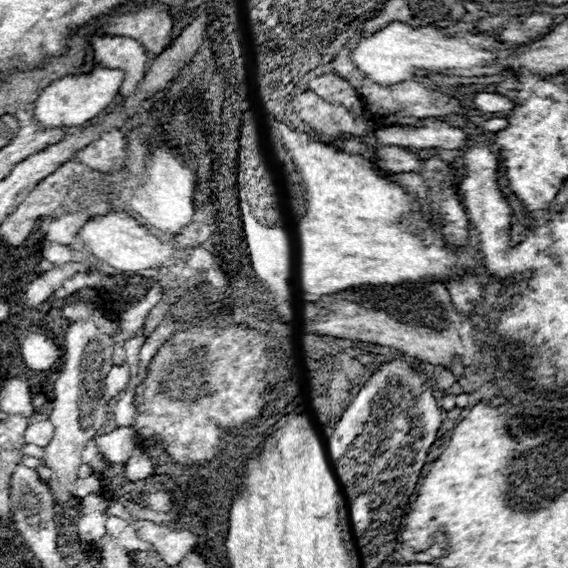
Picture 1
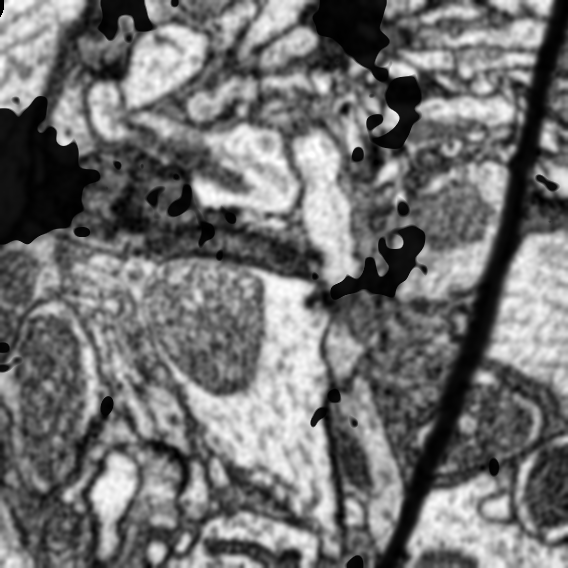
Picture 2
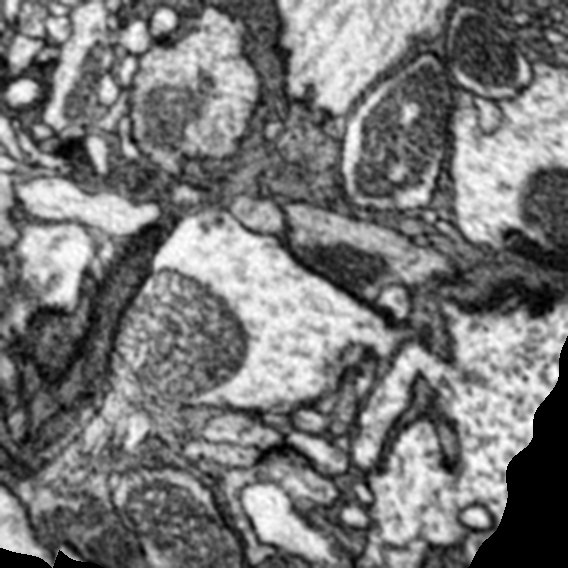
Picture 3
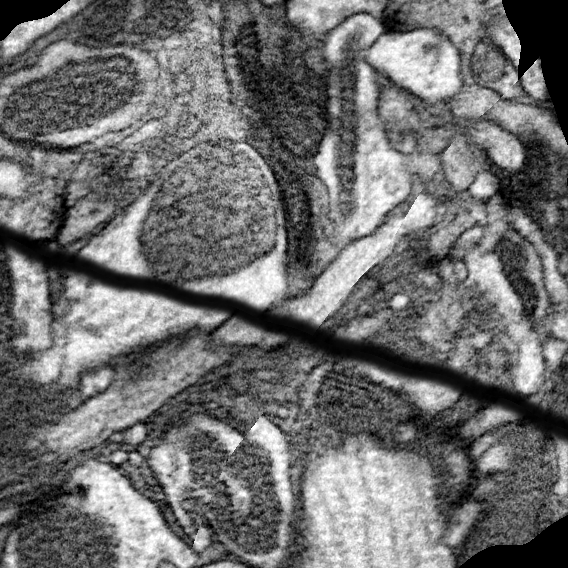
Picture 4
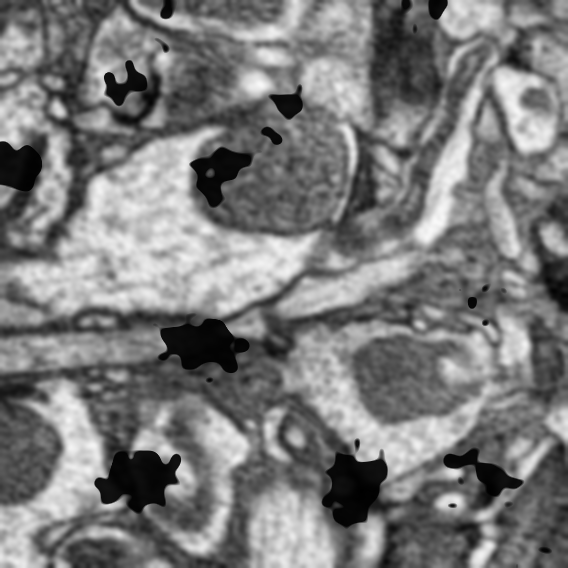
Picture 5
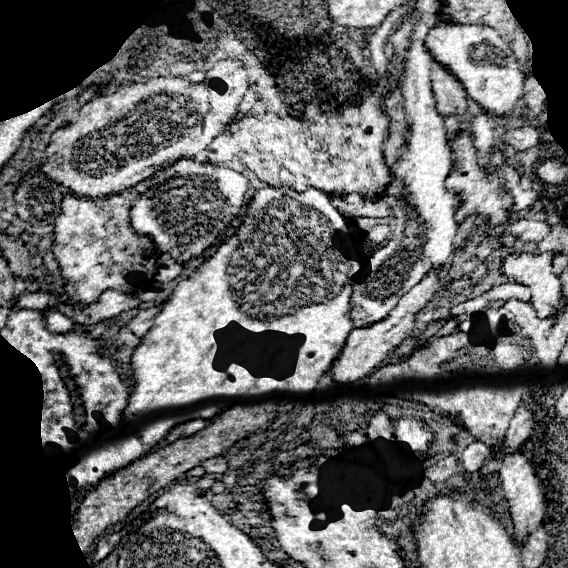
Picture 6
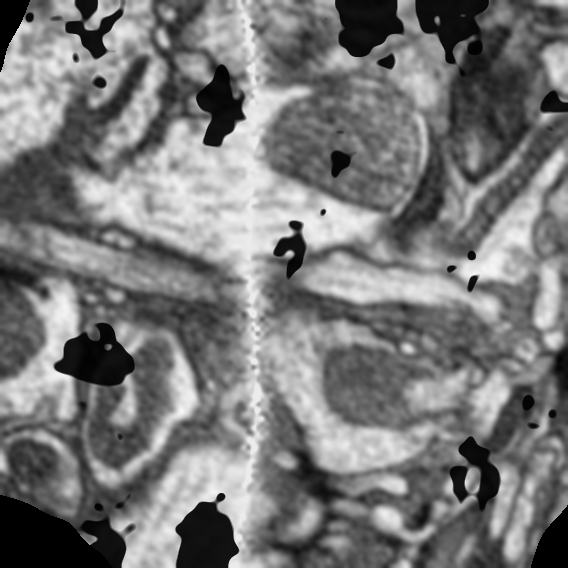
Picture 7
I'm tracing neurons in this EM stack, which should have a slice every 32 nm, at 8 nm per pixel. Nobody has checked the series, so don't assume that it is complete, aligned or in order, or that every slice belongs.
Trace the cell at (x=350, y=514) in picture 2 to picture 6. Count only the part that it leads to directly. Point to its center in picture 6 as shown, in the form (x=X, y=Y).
(x=186, y=431)

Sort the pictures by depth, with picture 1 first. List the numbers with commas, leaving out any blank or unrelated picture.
1, 3, 2, 4, 7, 5, 6

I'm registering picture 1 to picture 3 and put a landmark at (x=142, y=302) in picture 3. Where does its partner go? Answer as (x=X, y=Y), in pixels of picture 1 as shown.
(x=249, y=208)

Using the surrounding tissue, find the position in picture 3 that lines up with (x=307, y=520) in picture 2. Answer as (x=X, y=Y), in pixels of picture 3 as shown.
(x=391, y=351)

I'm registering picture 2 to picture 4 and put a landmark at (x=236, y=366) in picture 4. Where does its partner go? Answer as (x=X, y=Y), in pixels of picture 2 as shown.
(x=381, y=379)

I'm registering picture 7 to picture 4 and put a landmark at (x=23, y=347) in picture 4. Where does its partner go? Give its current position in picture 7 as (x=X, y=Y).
(x=93, y=161)

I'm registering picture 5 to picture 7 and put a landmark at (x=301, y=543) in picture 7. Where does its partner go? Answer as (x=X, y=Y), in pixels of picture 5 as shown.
(x=377, y=564)

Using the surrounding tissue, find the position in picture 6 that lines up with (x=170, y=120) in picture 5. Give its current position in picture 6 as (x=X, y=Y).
(x=186, y=258)

